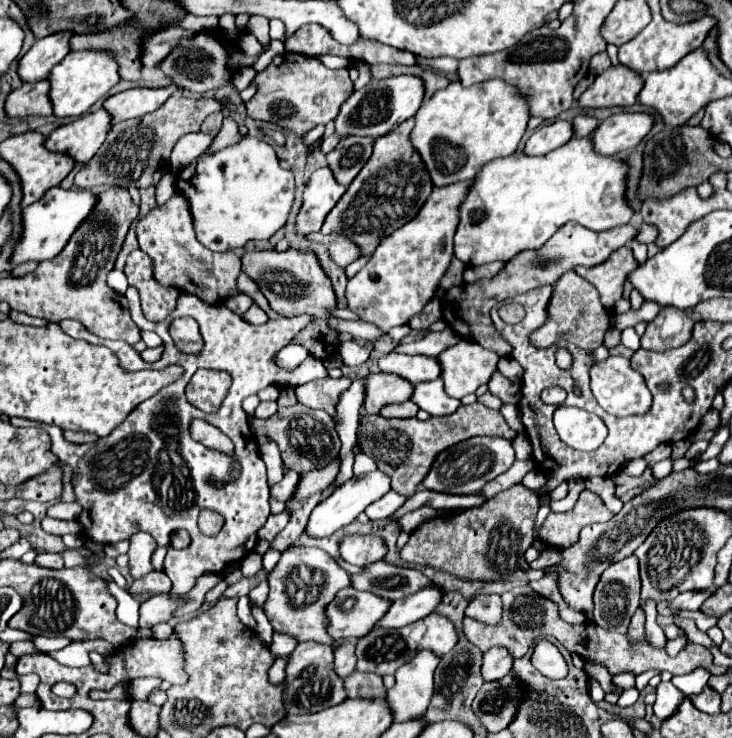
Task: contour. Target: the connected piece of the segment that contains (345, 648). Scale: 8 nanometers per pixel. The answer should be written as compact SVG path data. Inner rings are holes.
M347 640L343 646L335 648L335 672L341 678L347 678L351 672L355 672L357 656L355 656L355 642Z

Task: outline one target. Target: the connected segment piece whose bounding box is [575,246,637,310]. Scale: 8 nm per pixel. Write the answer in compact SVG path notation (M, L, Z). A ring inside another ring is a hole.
M623 246L619 250L615 250L605 262L585 268L585 266L577 266L575 272L579 276L583 276L585 280L589 280L601 294L601 302L605 308L613 308L613 304L621 298L623 294L623 284L627 280L627 274L637 268L637 260L631 252L629 246Z

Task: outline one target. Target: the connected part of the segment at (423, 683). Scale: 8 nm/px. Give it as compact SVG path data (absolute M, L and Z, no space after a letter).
M417 652L417 656L395 672L395 686L387 692L387 704L393 712L393 722L407 722L423 718L433 696L433 672L439 658L431 652Z

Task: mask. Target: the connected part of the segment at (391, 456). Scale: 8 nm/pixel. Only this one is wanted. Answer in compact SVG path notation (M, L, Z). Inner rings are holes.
M481 402L459 406L449 416L437 416L429 420L419 418L383 418L377 414L363 414L359 422L359 436L357 446L361 452L371 456L381 472L385 472L391 478L391 488L403 496L411 496L415 488L421 484L421 480L427 476L435 456L471 436L501 436L507 440L513 440L517 436L515 430L511 430L497 410L489 410Z

